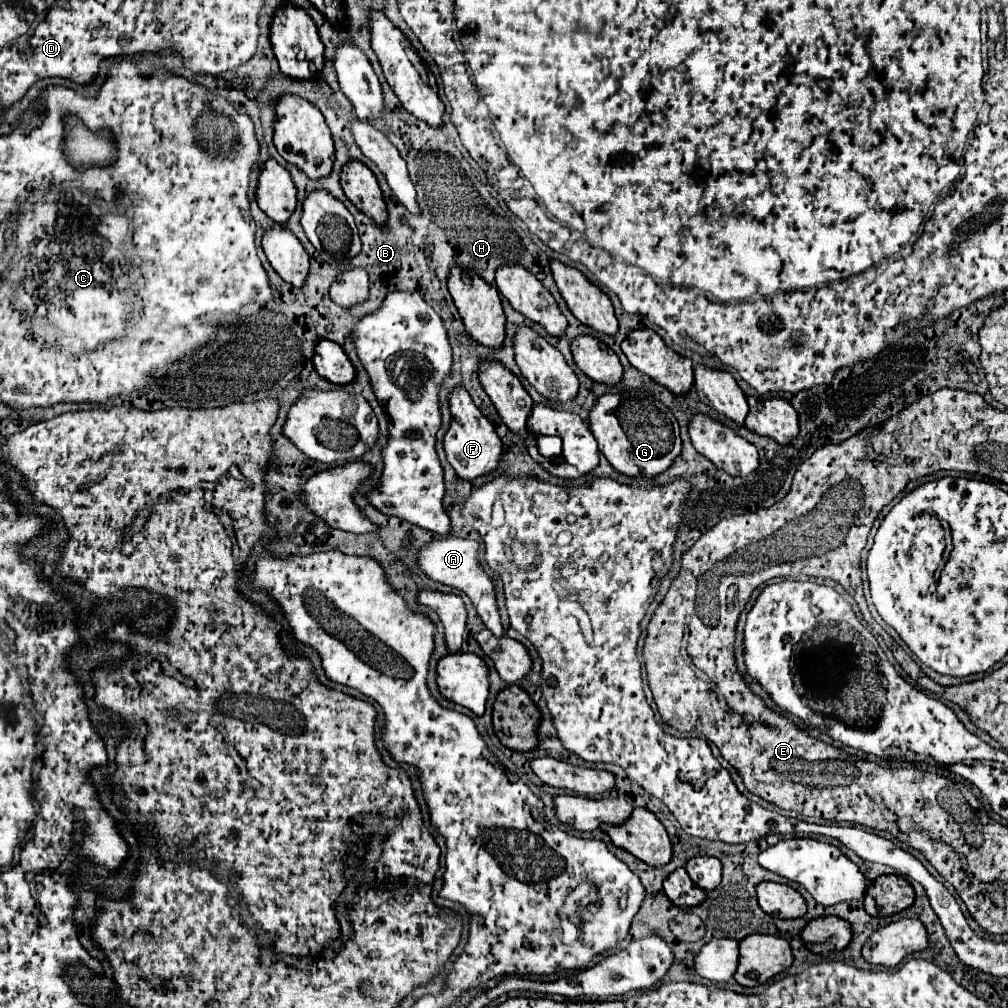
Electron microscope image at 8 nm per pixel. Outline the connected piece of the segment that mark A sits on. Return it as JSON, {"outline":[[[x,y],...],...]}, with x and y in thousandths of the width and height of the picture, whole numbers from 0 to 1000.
{"outline":[[[439,533],[436,537],[428,537],[424,543],[420,543],[416,547],[416,563],[430,574],[436,578],[441,578],[445,582],[451,582],[455,586],[459,586],[471,600],[473,610],[479,614],[481,622],[493,630],[499,632],[501,624],[497,620],[497,612],[495,612],[495,602],[493,602],[493,592],[491,592],[491,580],[485,574],[485,570],[479,566],[477,559],[475,559],[475,539],[469,535],[453,535],[453,533]]]}

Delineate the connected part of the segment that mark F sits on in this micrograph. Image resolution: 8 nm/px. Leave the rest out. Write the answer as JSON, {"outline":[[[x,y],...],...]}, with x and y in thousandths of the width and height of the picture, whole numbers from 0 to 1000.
{"outline":[[[455,384],[451,390],[447,390],[445,398],[447,398],[449,418],[441,432],[441,449],[443,449],[443,457],[447,459],[451,469],[461,477],[469,477],[477,471],[493,467],[497,453],[499,453],[499,439],[493,434],[491,424],[471,404],[471,400],[467,398],[465,390],[459,384]]]}

